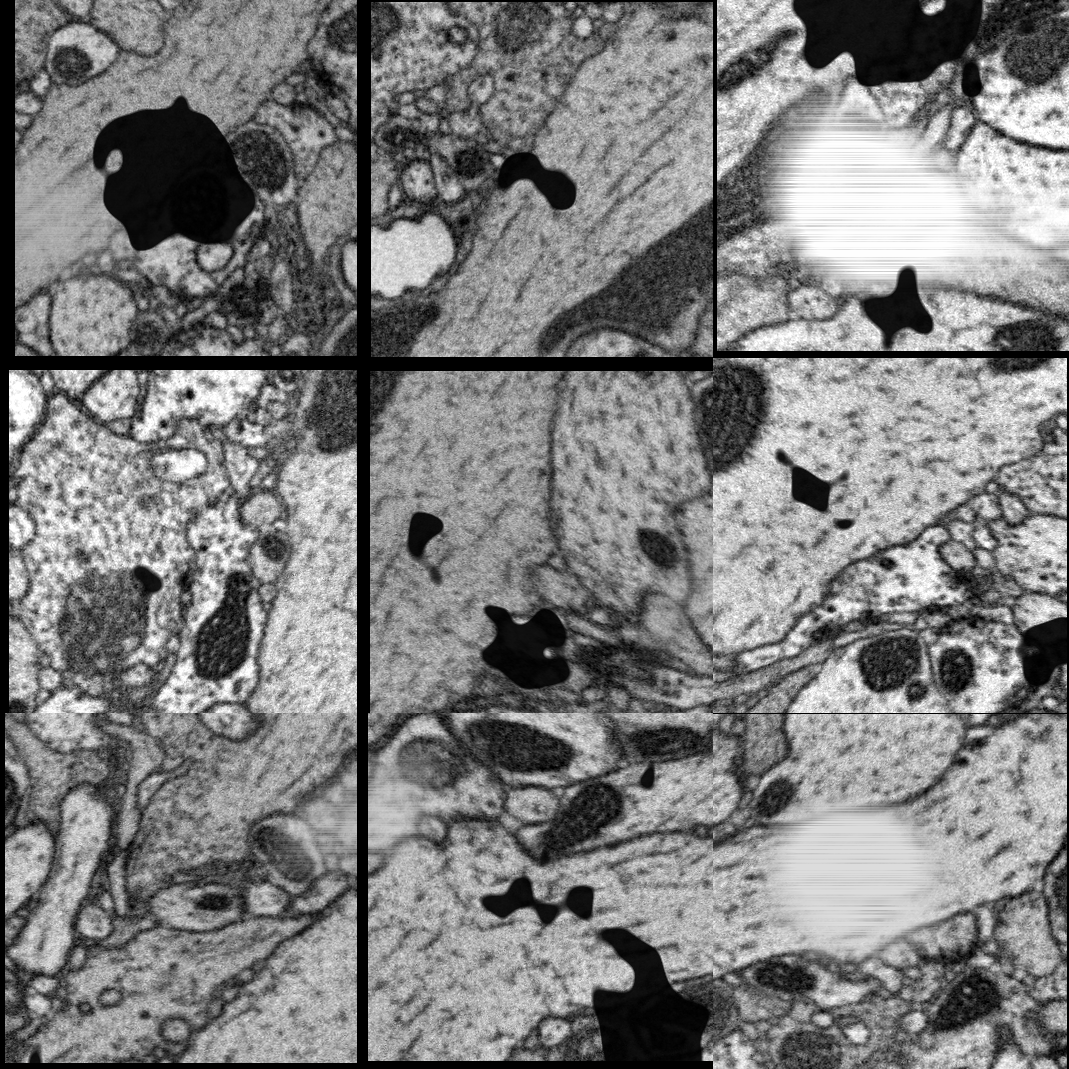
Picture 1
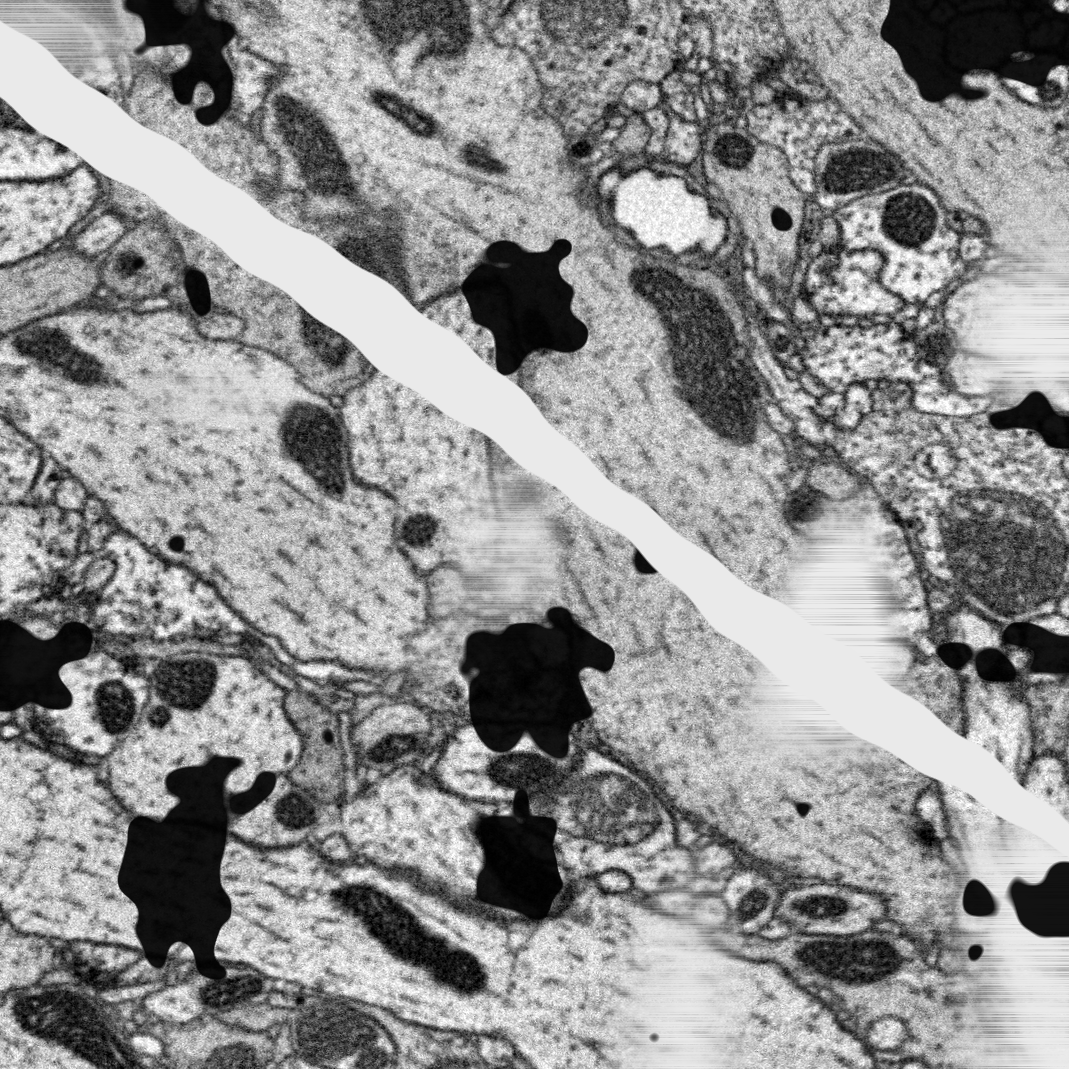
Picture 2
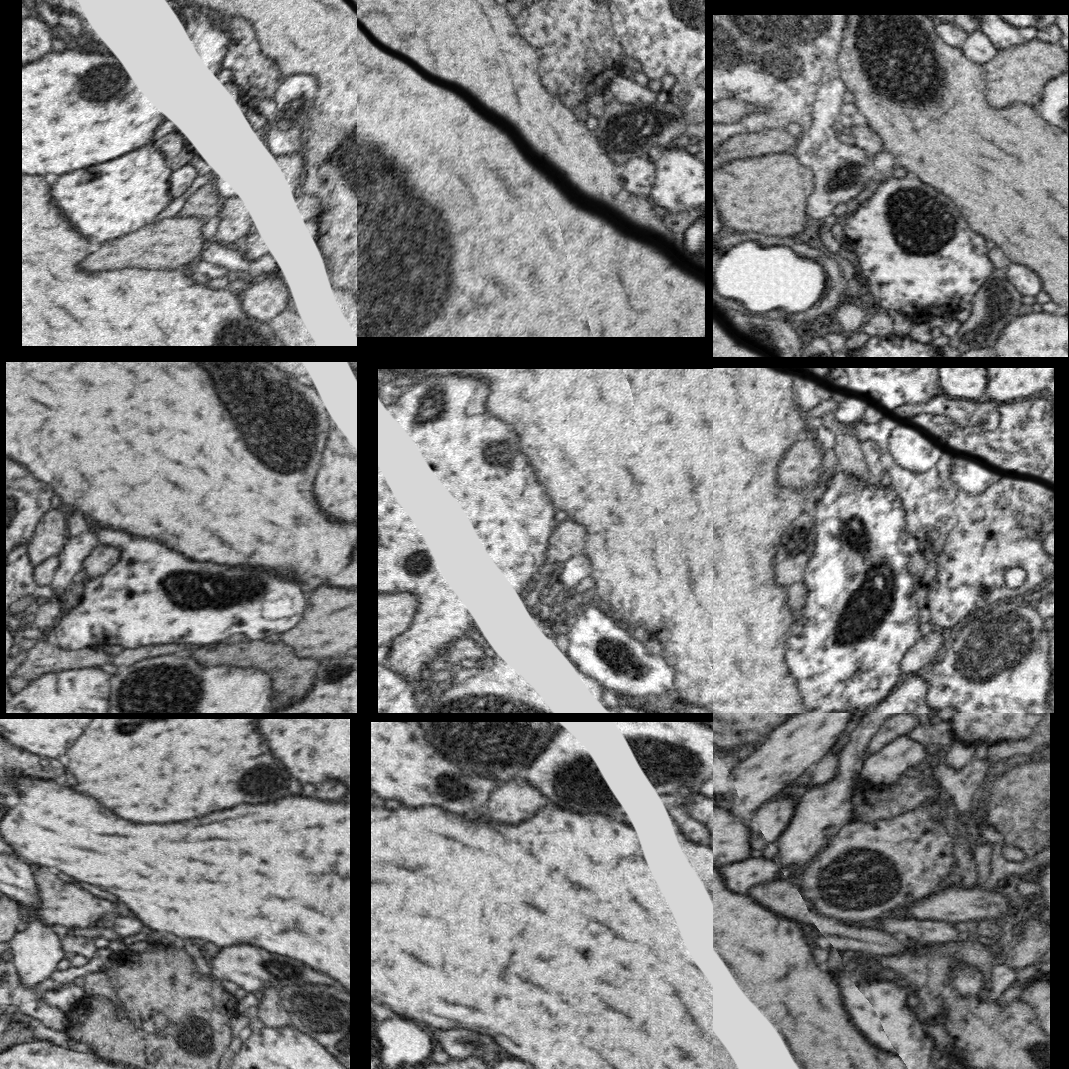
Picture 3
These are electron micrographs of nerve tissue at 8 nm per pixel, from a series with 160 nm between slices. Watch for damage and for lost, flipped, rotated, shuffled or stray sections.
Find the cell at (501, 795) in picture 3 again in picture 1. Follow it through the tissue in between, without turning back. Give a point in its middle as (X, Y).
(535, 804)

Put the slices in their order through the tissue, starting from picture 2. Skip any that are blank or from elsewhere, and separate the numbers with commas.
2, 1, 3

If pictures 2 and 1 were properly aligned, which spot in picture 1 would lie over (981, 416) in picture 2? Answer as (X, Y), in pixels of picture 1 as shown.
(99, 452)

